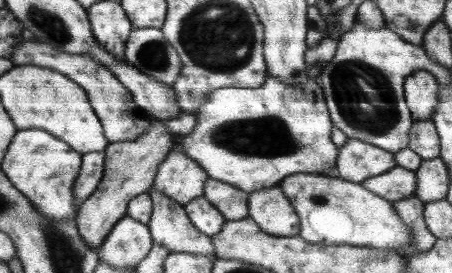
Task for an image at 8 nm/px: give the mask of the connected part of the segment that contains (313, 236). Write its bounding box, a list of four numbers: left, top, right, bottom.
[278,173,412,254]

